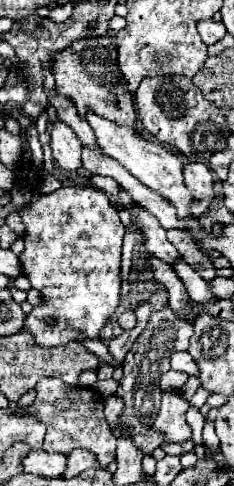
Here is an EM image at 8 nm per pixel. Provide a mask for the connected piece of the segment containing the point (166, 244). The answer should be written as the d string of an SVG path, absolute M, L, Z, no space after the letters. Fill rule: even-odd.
M120 189L118 195L118 203L126 209L132 209L132 213L138 215L138 227L142 229L144 235L144 245L148 249L148 253L152 253L154 257L158 257L160 261L172 265L176 263L180 257L180 253L176 251L176 247L166 239L166 229L160 227L158 219L154 215L148 215L148 211L144 211L142 207L136 207L136 203L132 203L132 199L128 199L128 193L124 189Z

